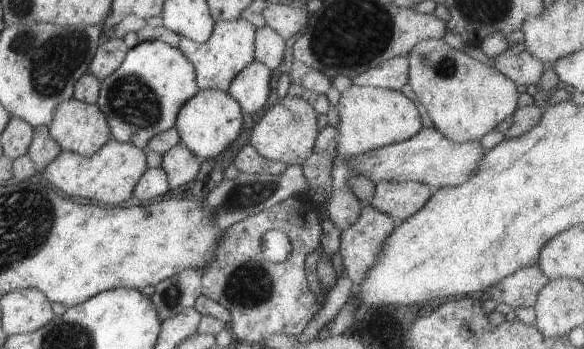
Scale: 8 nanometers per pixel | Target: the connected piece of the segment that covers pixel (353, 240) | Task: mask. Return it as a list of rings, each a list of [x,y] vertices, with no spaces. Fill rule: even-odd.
[[[363,204],[355,223],[340,232],[339,251],[342,257],[342,267],[355,287],[363,281],[367,268],[373,265],[379,249],[382,248],[383,240],[393,228],[393,218],[388,213],[376,210],[369,204]]]

